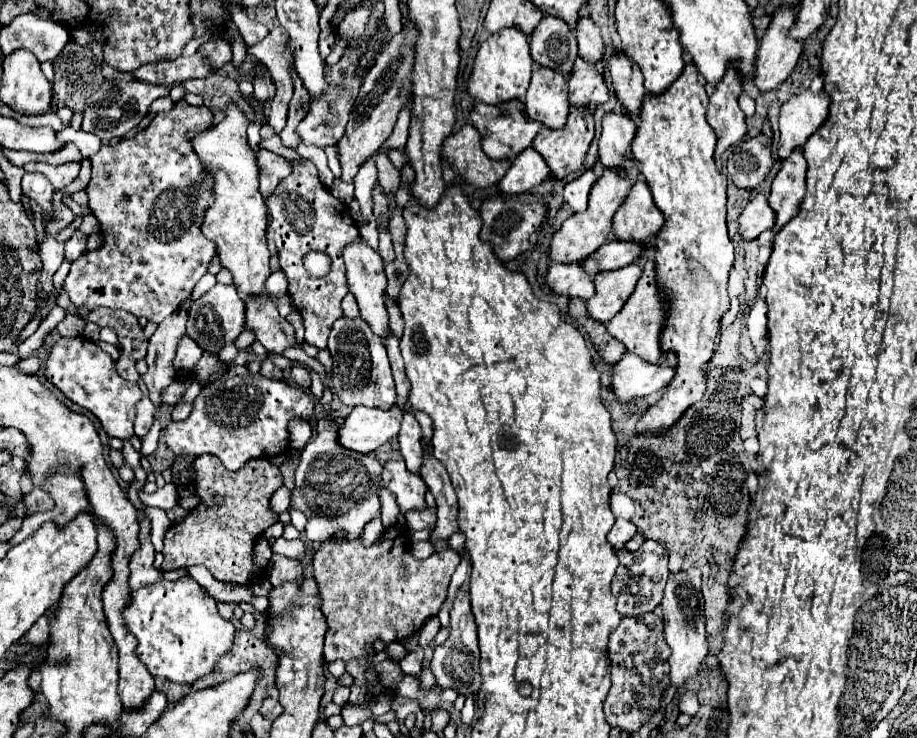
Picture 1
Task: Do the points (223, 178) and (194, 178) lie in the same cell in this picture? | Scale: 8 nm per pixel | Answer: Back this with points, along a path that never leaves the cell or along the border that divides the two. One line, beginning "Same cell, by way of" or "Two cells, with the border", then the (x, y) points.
Two cells, with the border (208, 176), (210, 181), (213, 182), (212, 194), (214, 200), (213, 205), (206, 209), (201, 230), (204, 237), (207, 237), (216, 244), (216, 258)

